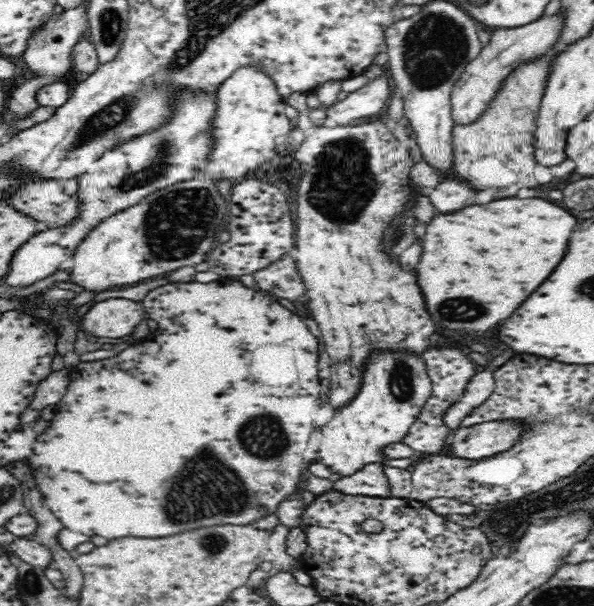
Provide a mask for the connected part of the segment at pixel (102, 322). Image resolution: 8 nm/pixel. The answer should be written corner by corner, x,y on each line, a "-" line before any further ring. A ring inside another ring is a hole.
109,298
94,304
79,321
80,330
100,340
130,335
144,319
146,311
140,303
127,298

